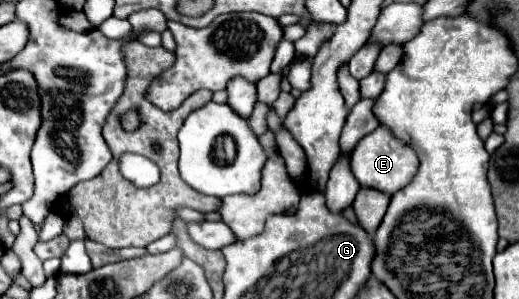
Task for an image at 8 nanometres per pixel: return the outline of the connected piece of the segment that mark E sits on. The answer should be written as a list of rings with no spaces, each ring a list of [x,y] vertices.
[[[379,126],[377,130],[373,130],[369,136],[365,136],[355,150],[351,152],[351,172],[357,178],[357,182],[361,186],[369,186],[375,190],[385,190],[385,194],[395,194],[397,190],[401,190],[405,184],[411,182],[413,174],[417,172],[417,156],[415,152],[403,144],[401,140],[397,140],[393,134],[389,134],[387,128]]]

